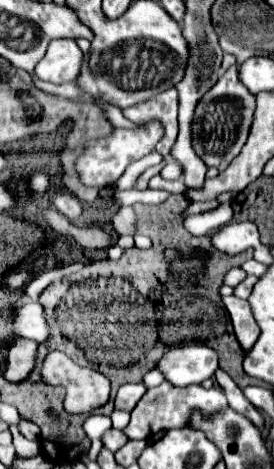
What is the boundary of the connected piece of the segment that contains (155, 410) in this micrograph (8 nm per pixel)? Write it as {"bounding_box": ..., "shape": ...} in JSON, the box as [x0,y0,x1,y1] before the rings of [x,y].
{"bounding_box":[124,381,228,439],"shape":[[[168,381],[160,383],[158,387],[146,389],[138,405],[134,407],[132,419],[124,433],[130,439],[150,439],[152,435],[160,431],[168,431],[172,427],[186,427],[190,423],[190,417],[194,411],[200,411],[204,417],[212,417],[218,411],[224,411],[228,407],[228,401],[224,397],[224,391],[220,387],[214,389],[204,389],[202,385],[186,385],[186,387],[176,387]]]}

